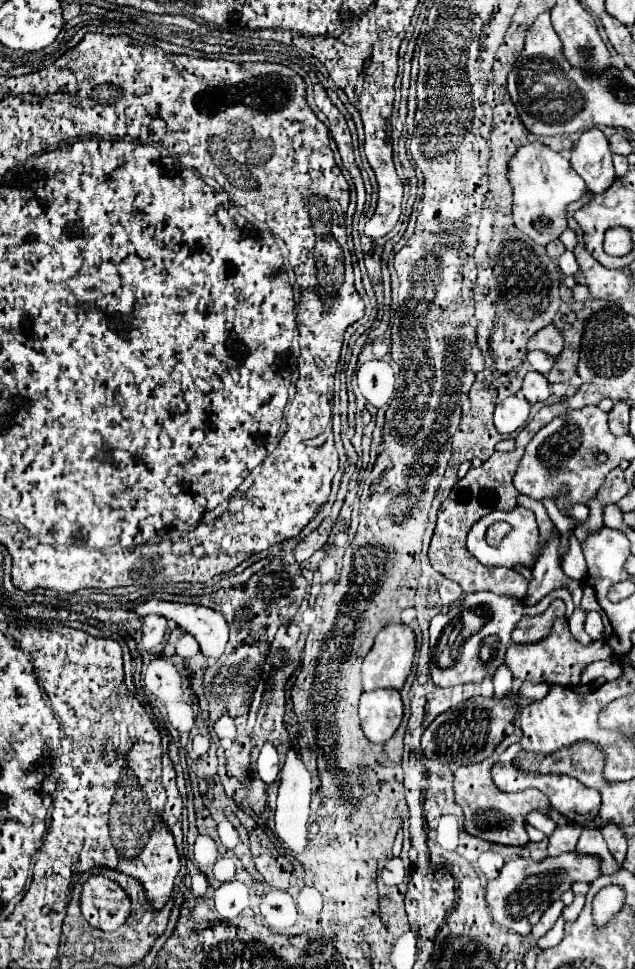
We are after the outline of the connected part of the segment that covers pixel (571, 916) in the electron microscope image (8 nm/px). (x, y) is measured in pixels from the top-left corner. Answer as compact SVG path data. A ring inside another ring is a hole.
M577 894L575 900L573 900L573 904L565 906L565 910L563 910L563 918L565 918L567 922L575 922L577 916L579 916L579 912L583 910L583 904L585 904L585 896L583 896L583 894Z

